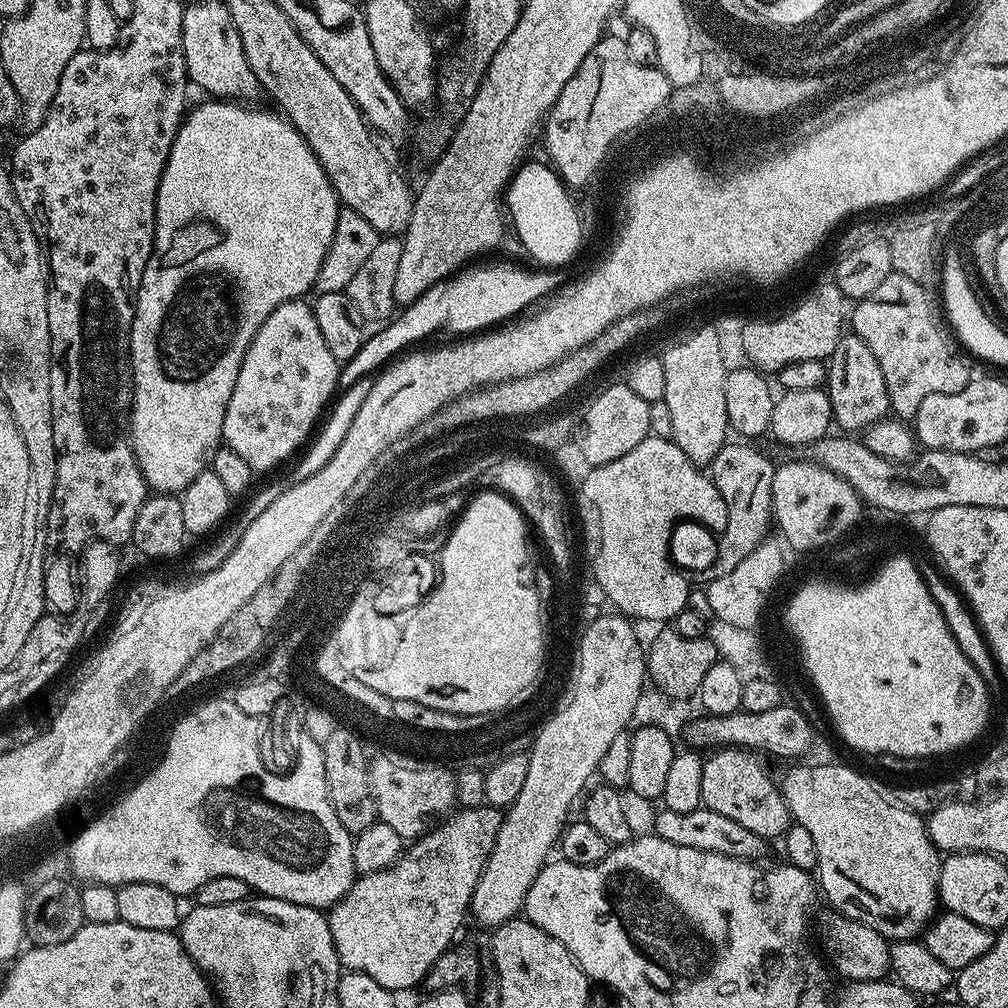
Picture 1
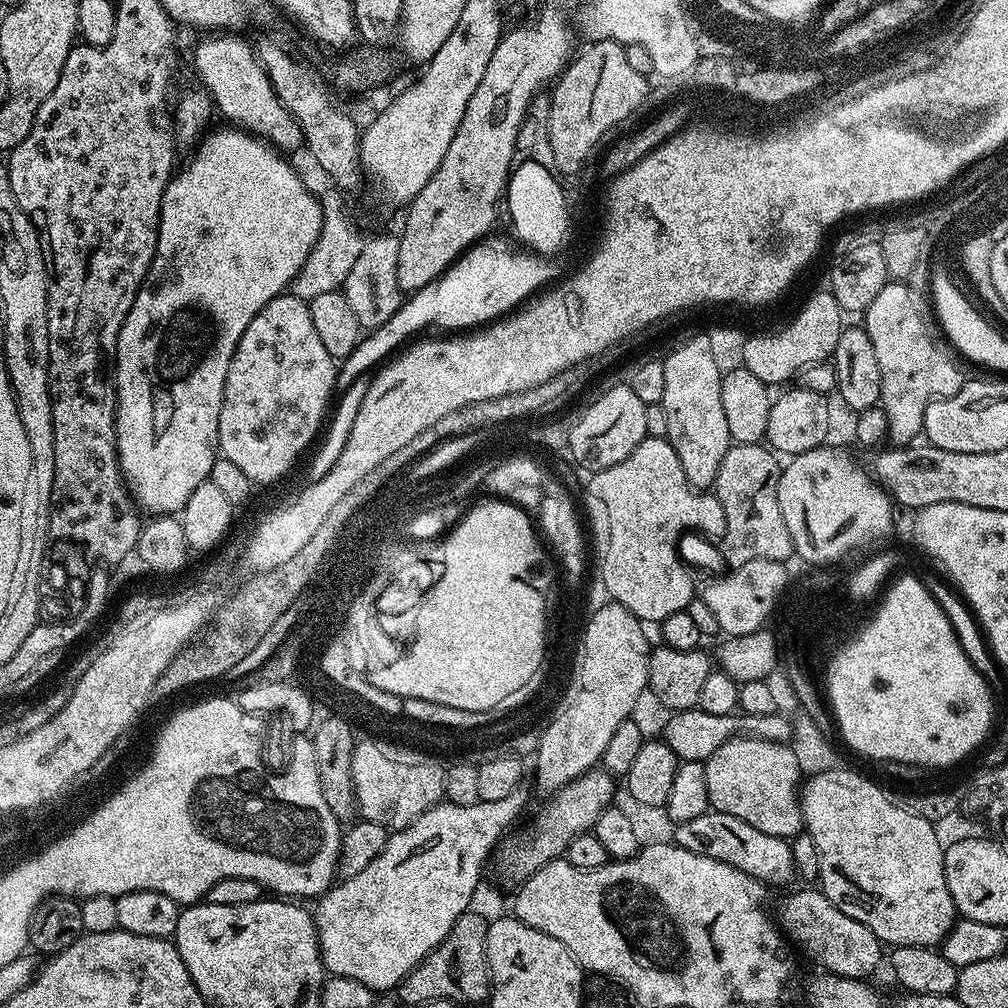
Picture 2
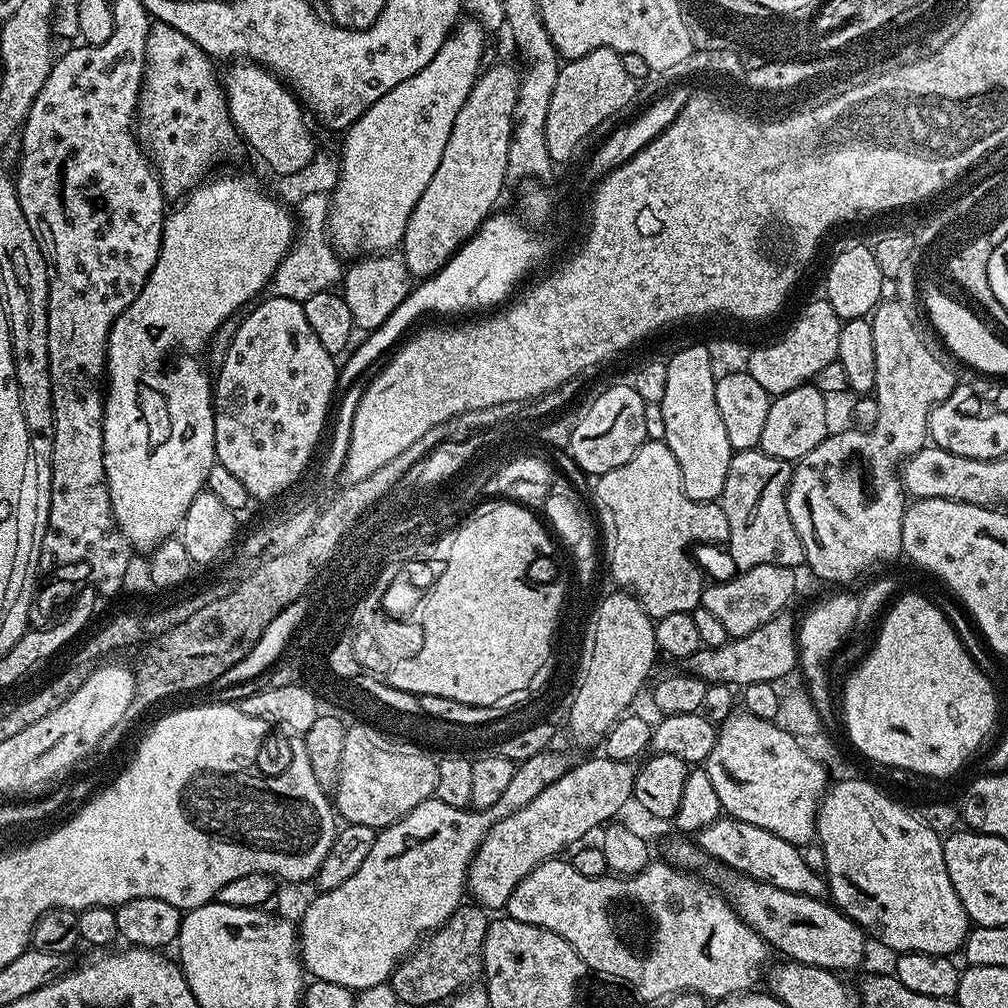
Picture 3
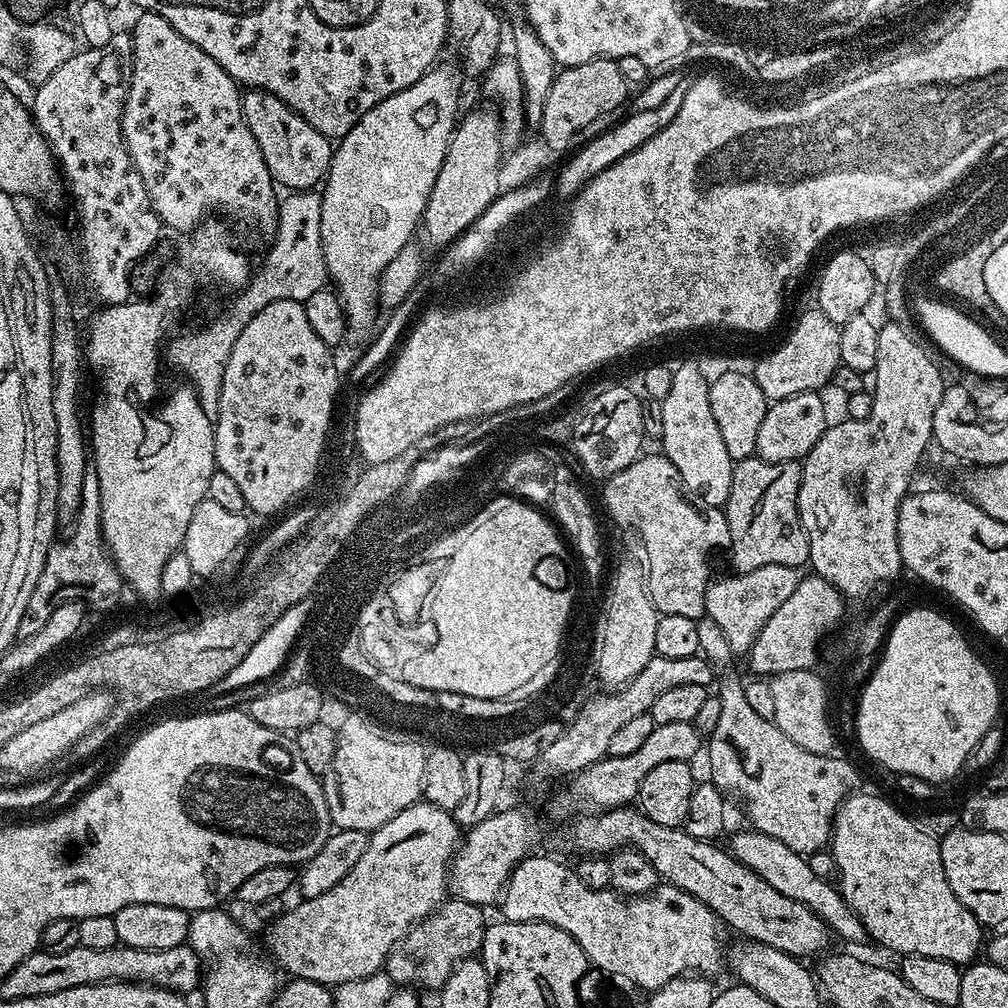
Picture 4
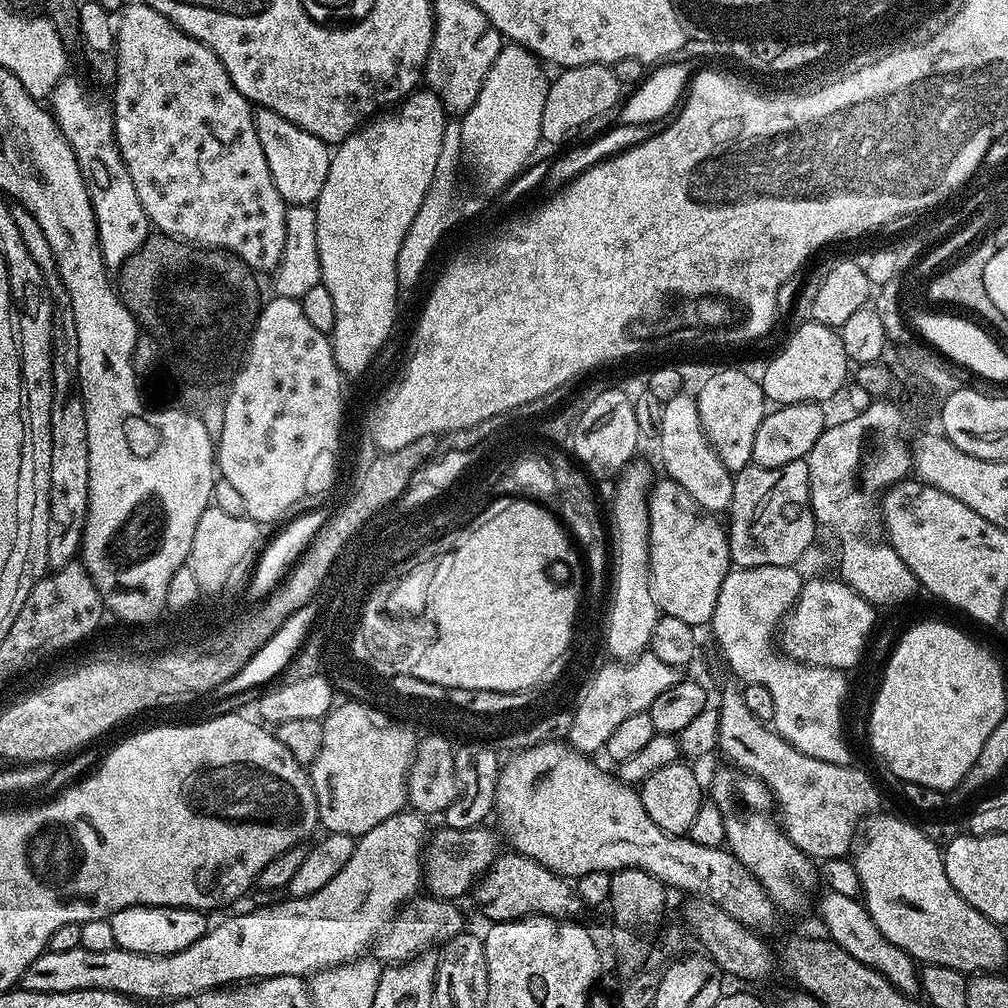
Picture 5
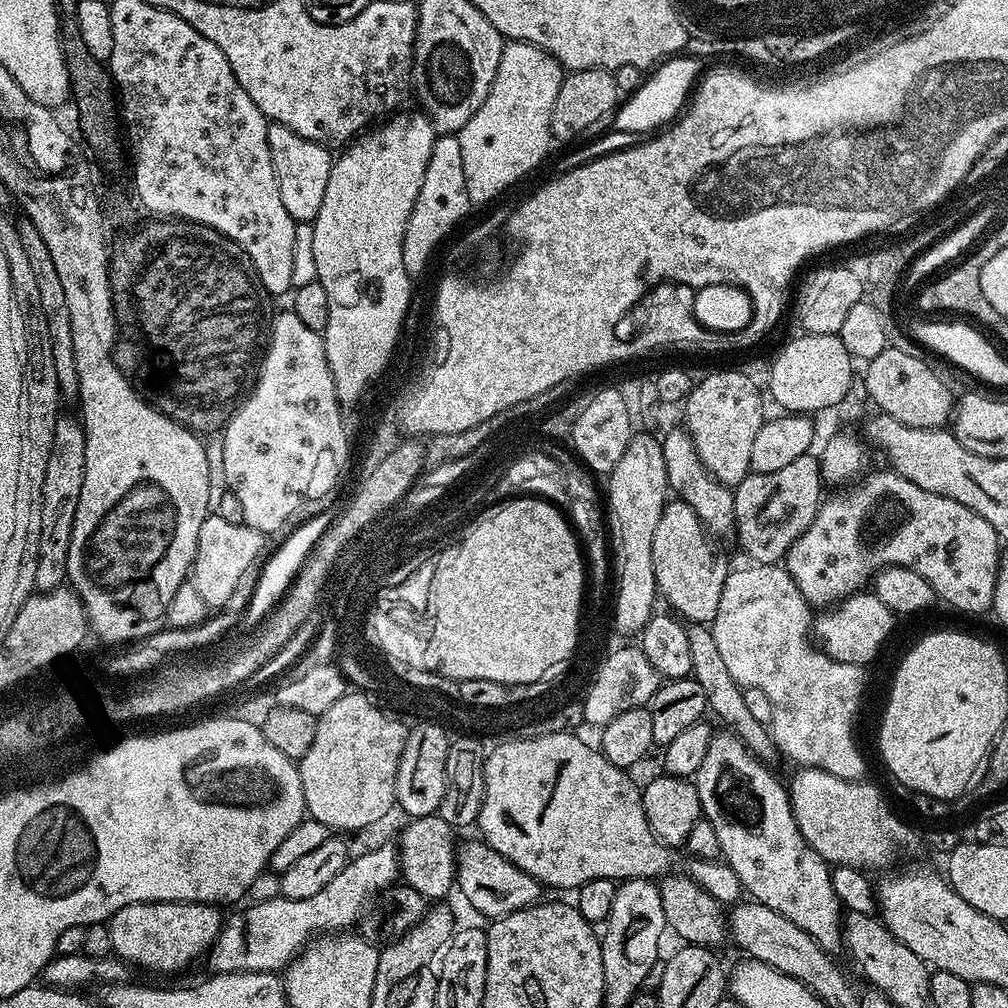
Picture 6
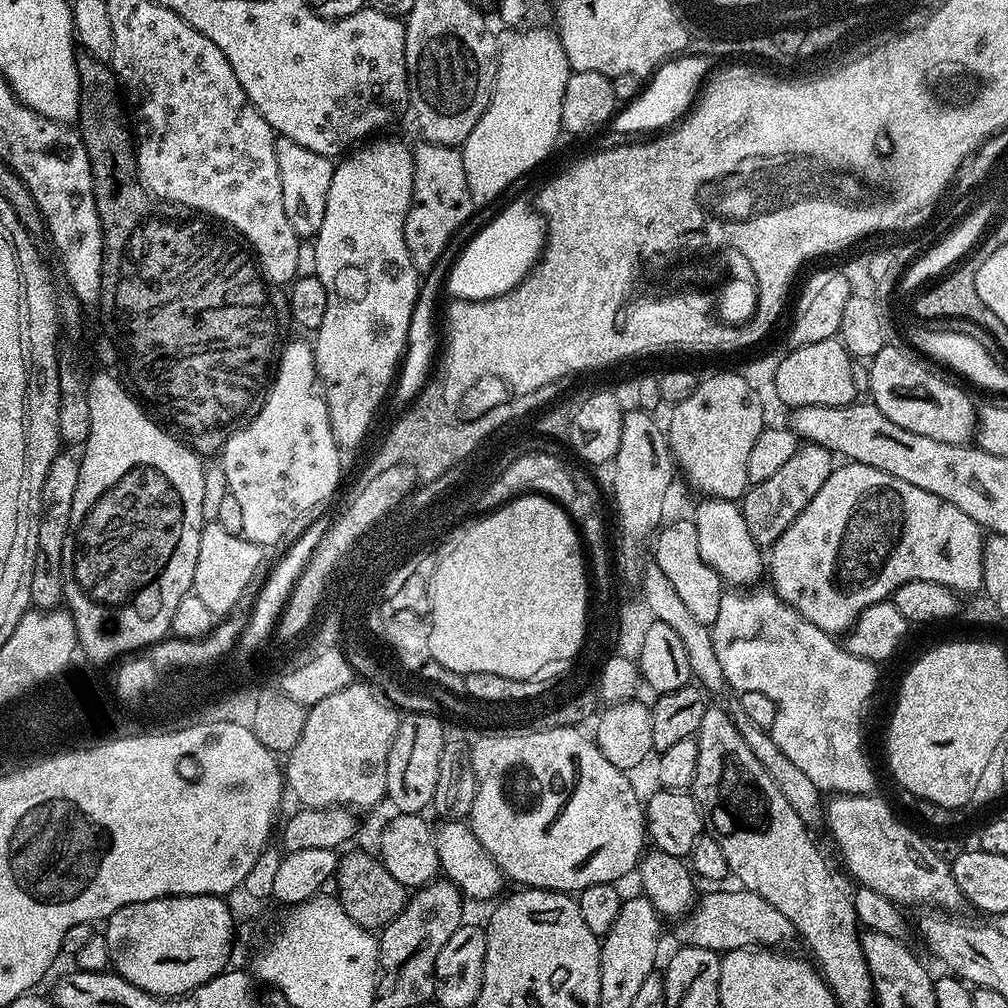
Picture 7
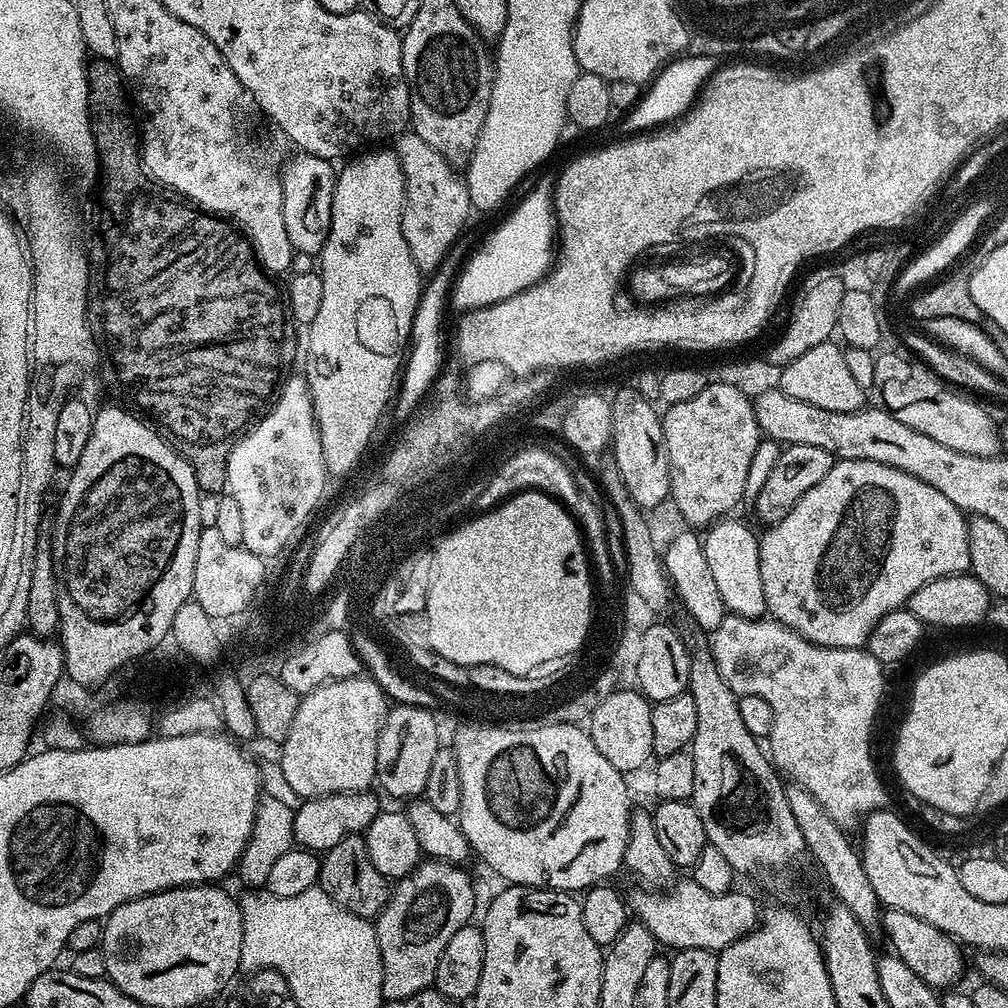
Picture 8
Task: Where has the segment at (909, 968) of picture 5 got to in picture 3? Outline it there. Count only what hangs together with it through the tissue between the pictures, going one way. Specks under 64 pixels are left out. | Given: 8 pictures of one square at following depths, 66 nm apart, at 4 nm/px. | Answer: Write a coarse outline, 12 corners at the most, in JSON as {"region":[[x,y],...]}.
{"region":[[724,814],[695,833],[711,861],[821,898],[797,845]]}

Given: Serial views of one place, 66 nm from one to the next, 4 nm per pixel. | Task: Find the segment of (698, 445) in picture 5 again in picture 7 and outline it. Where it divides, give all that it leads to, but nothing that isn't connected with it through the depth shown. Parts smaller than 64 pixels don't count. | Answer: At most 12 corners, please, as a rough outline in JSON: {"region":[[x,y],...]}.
{"region":[[741,505],[697,506],[702,562],[725,585],[765,575],[761,545],[750,538]]}

